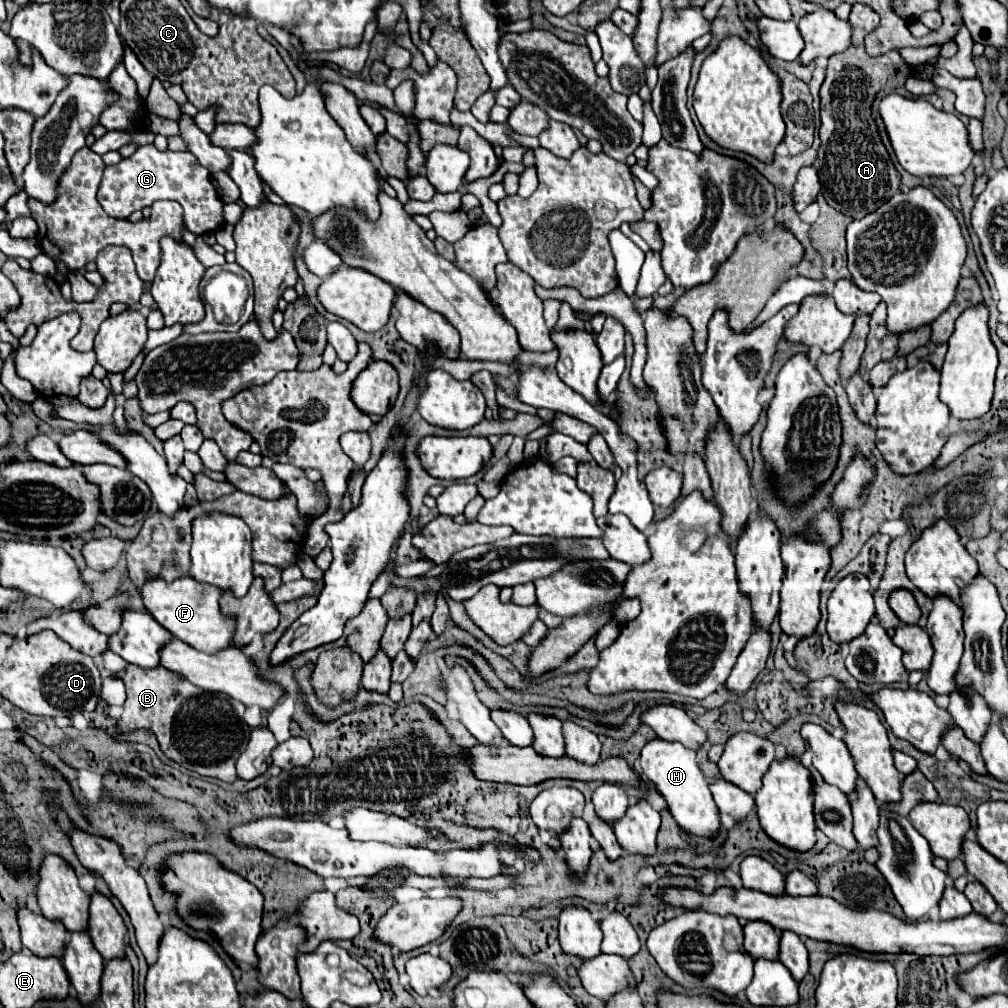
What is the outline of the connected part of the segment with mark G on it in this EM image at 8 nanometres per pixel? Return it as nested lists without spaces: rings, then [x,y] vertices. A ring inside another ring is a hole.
[[[137,149],[135,159],[121,159],[117,165],[105,167],[97,199],[107,215],[127,219],[133,211],[141,211],[157,199],[175,199],[183,207],[183,221],[189,231],[203,235],[213,233],[223,223],[223,201],[213,187],[211,173],[197,163],[189,151]]]

